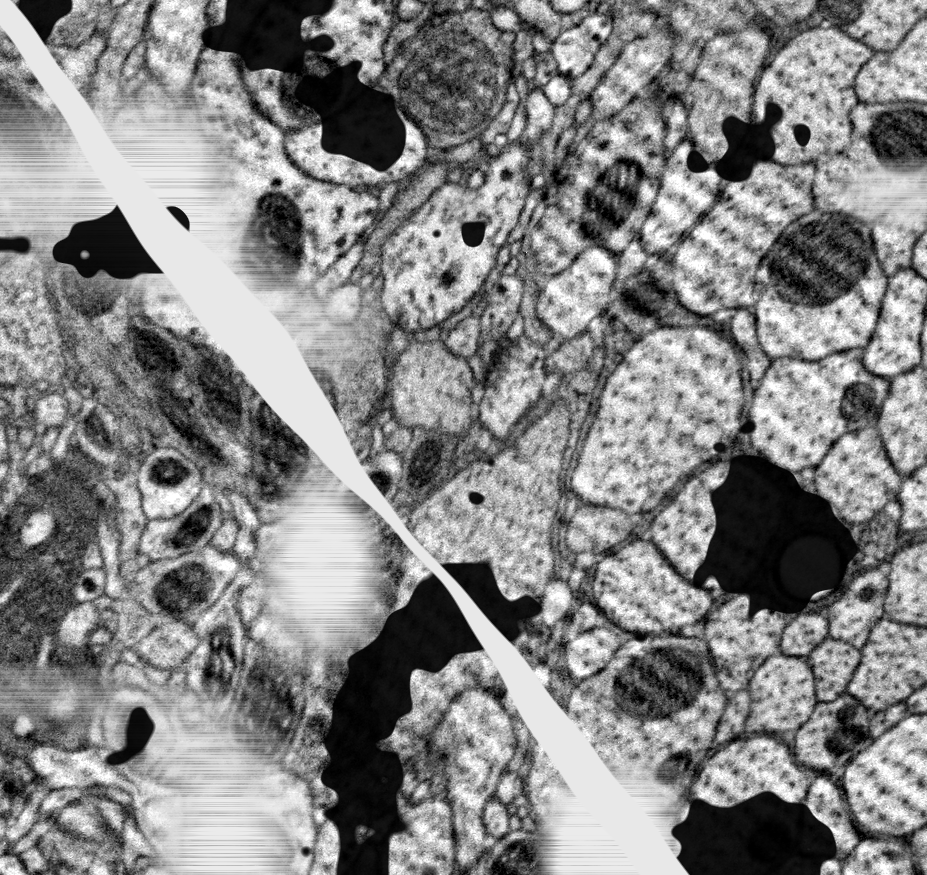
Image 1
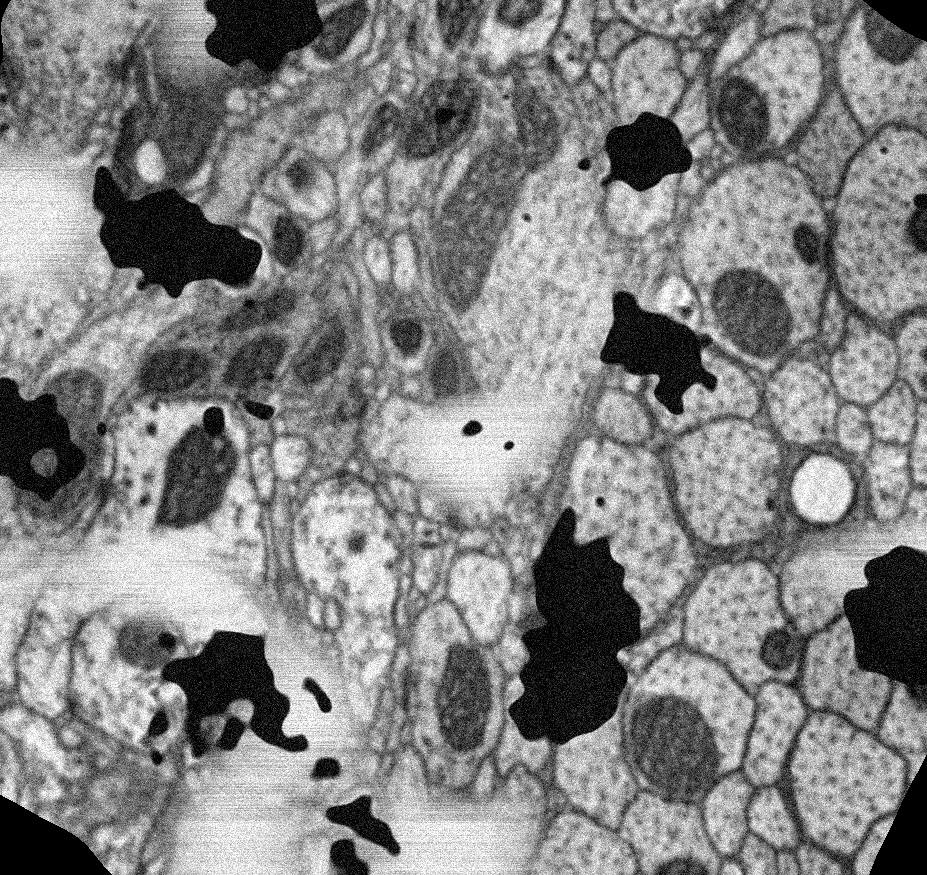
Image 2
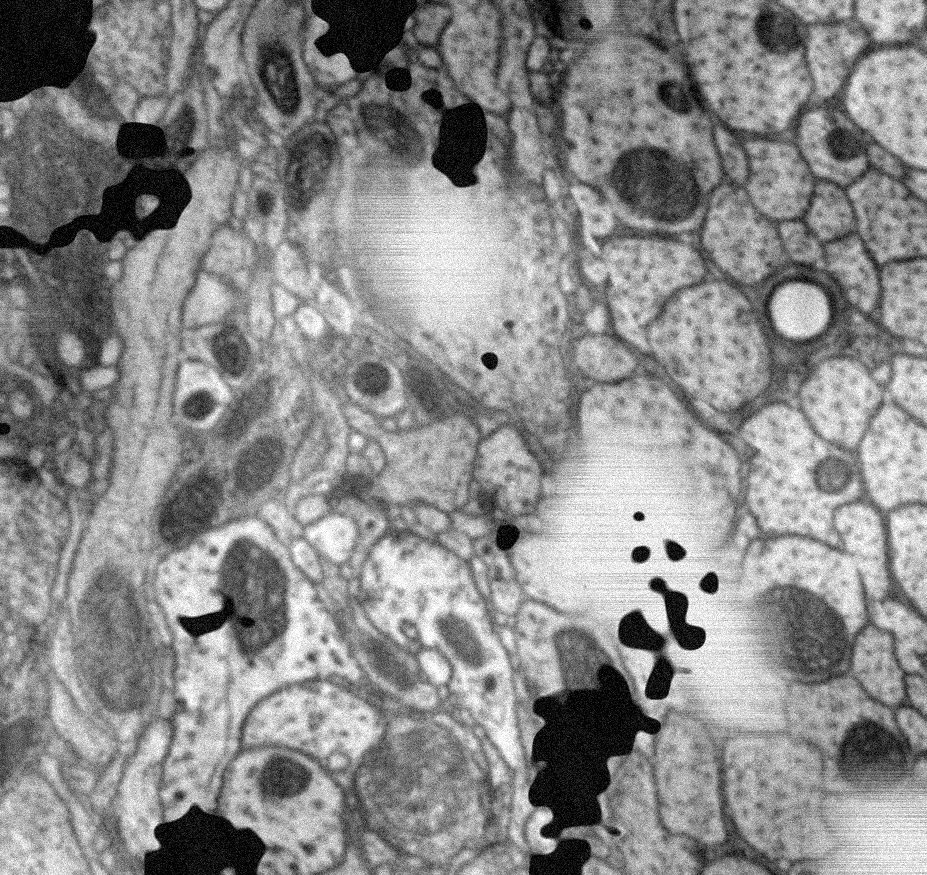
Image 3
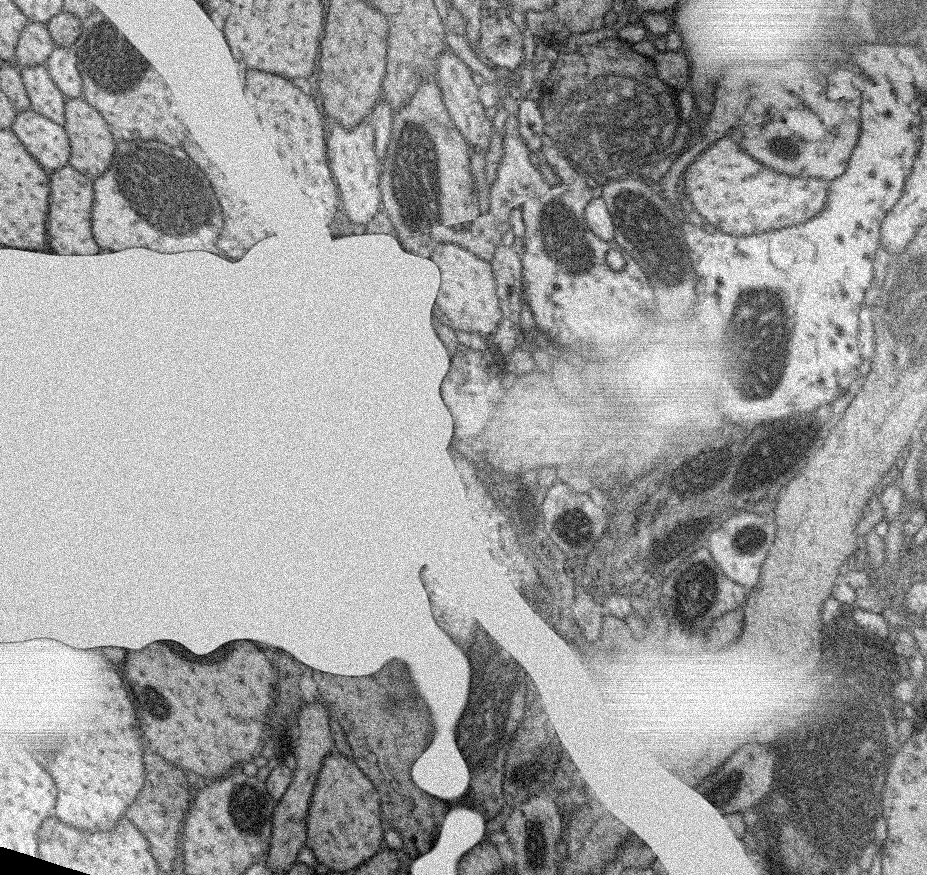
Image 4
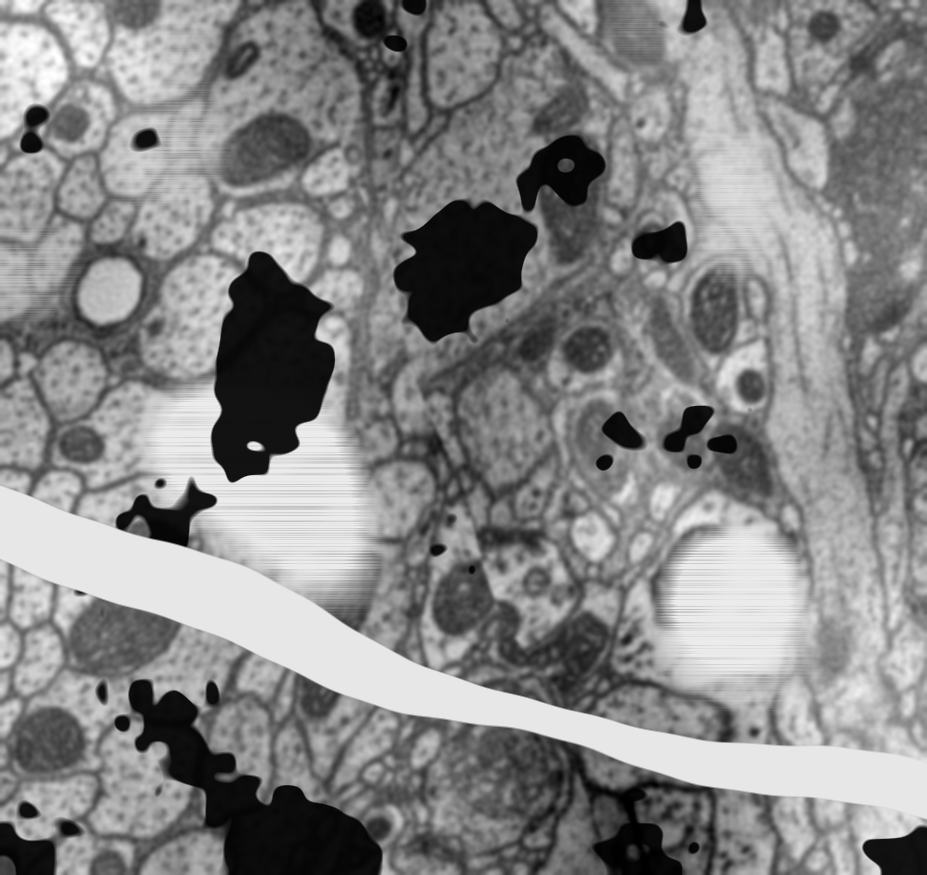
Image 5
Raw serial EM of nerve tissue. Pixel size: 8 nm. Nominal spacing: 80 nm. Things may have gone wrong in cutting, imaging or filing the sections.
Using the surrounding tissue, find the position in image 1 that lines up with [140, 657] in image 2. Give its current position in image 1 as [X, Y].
[315, 69]

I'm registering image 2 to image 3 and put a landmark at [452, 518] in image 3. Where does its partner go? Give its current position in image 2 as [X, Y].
[414, 490]

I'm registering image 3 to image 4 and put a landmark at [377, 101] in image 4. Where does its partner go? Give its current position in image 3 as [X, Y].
[649, 740]

